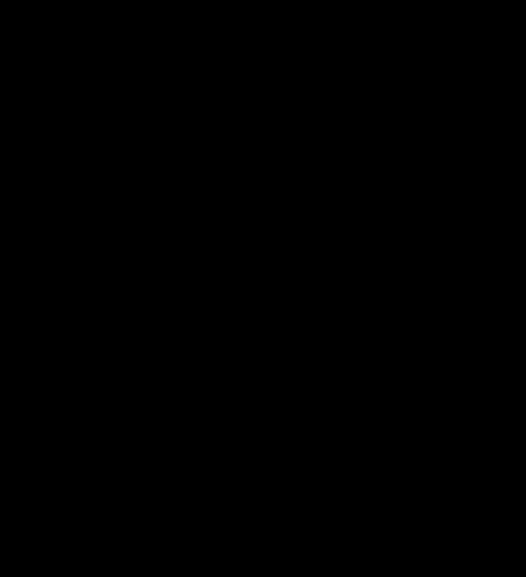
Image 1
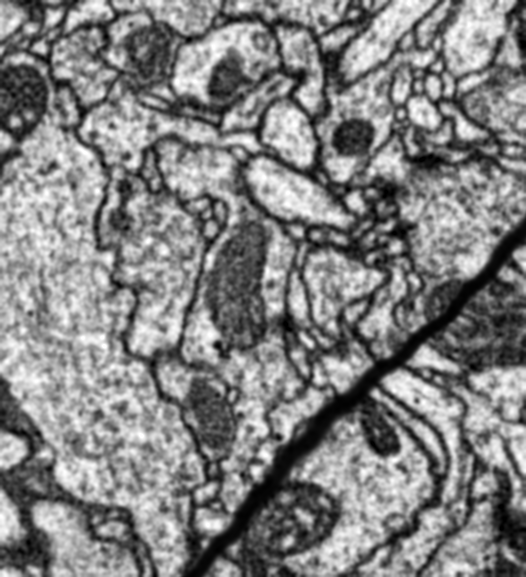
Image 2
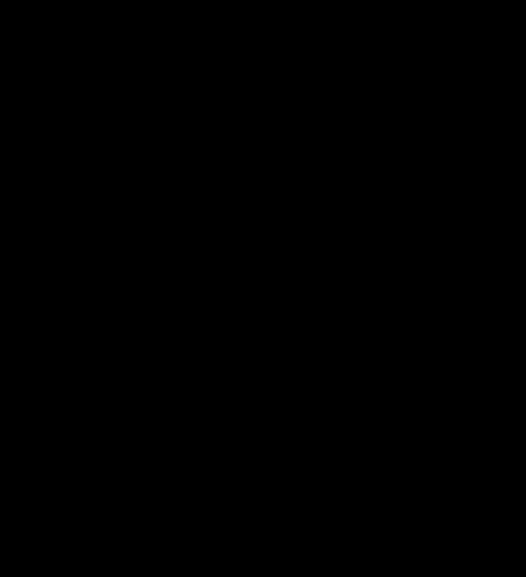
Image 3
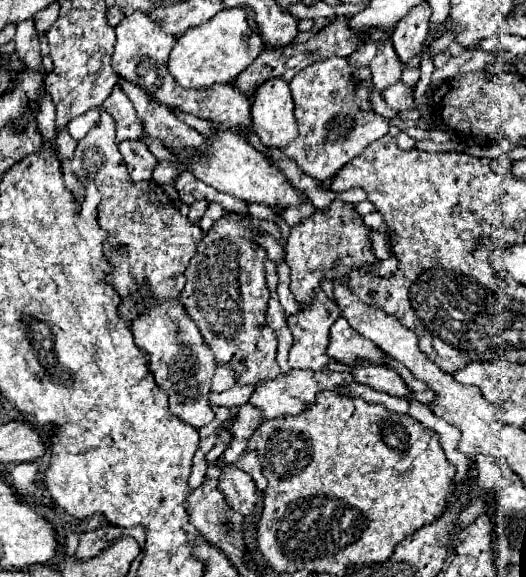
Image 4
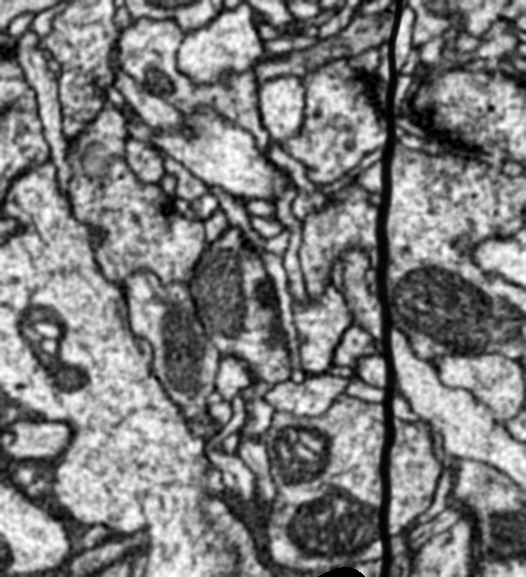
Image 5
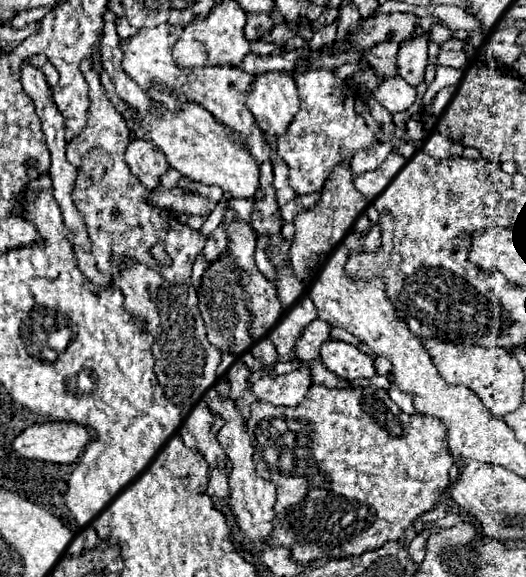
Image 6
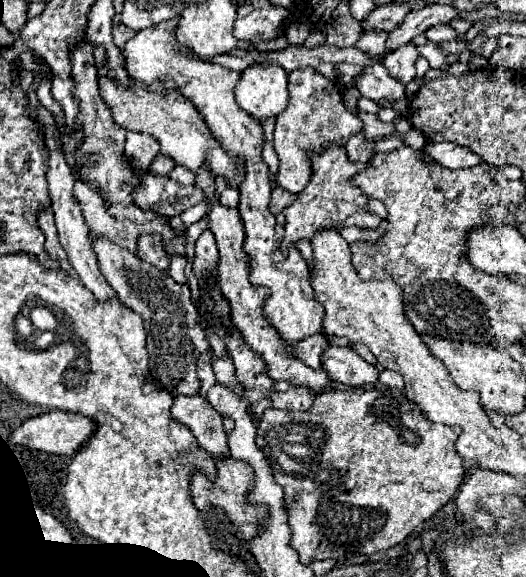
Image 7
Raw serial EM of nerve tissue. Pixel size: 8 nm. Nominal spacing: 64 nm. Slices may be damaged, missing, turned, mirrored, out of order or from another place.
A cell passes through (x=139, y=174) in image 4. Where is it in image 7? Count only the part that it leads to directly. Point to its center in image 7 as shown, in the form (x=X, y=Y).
(x=142, y=150)

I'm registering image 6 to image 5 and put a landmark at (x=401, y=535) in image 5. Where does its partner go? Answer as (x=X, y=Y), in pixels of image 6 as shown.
(x=410, y=532)

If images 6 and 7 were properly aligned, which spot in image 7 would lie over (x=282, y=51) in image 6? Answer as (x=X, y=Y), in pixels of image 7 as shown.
(x=276, y=46)

